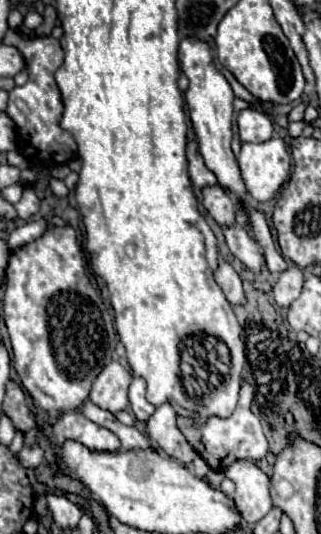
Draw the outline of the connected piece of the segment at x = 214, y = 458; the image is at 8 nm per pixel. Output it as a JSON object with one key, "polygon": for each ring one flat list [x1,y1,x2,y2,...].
{"polygon":[[242,381,242,389,240,389,240,401,236,411,228,417,228,419,218,419,218,417,210,417,208,423,200,429,192,427,192,419,186,417,178,417,178,427,184,433,184,437,188,439,188,443,206,459,206,463,212,469,226,469,232,461,238,459,250,459,250,461,258,461,268,453,268,441,264,437,262,431,262,423,260,419,250,411,250,403,252,403,254,391,252,387]]}

